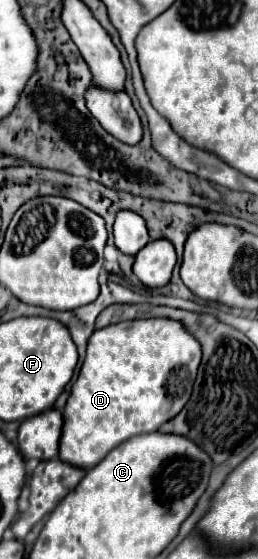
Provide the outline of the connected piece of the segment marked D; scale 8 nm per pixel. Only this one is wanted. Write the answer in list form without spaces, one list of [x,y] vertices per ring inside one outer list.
[[[147,318],[147,320],[129,320],[129,322],[121,322],[121,324],[113,324],[101,330],[95,330],[93,336],[89,338],[87,344],[87,356],[83,360],[81,372],[71,388],[71,394],[67,398],[67,404],[63,408],[63,432],[61,432],[61,442],[59,442],[59,458],[65,460],[67,464],[73,464],[77,468],[93,468],[95,464],[101,462],[101,458],[107,456],[107,452],[111,452],[115,446],[119,446],[121,442],[139,436],[139,434],[149,434],[149,432],[157,432],[157,428],[161,424],[165,424],[167,420],[171,420],[173,416],[177,416],[177,412],[181,412],[181,408],[187,404],[189,396],[191,396],[191,388],[195,382],[195,374],[201,362],[201,346],[197,344],[197,340],[185,330],[185,326],[177,320],[169,320],[169,318]]]

